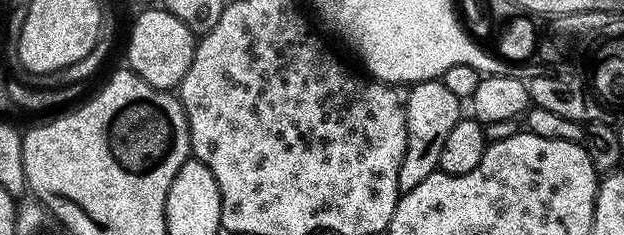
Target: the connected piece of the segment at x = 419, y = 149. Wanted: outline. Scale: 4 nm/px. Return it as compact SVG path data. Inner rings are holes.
M439 78L423 80L407 92L407 145L399 171L400 193L413 190L413 186L425 182L429 174L437 171L445 138L449 138L449 130L453 130L453 126L457 126L461 119L459 108L461 101L449 90L445 90L443 81Z

